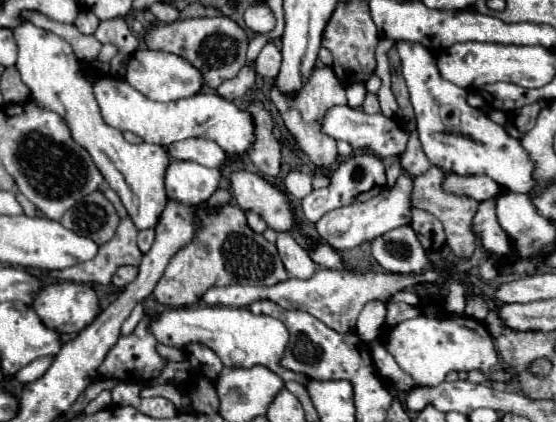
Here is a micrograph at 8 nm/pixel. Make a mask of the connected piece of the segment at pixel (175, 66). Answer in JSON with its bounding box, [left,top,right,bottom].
[126,50,204,102]

